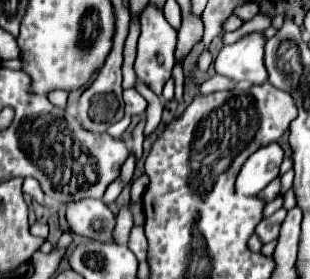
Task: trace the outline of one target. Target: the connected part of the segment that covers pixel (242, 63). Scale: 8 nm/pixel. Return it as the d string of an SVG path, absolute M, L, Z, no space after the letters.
M252 33L238 43L224 47L214 61L216 73L232 81L248 81L252 85L264 83L268 79L264 67L264 43L266 39L262 33Z

